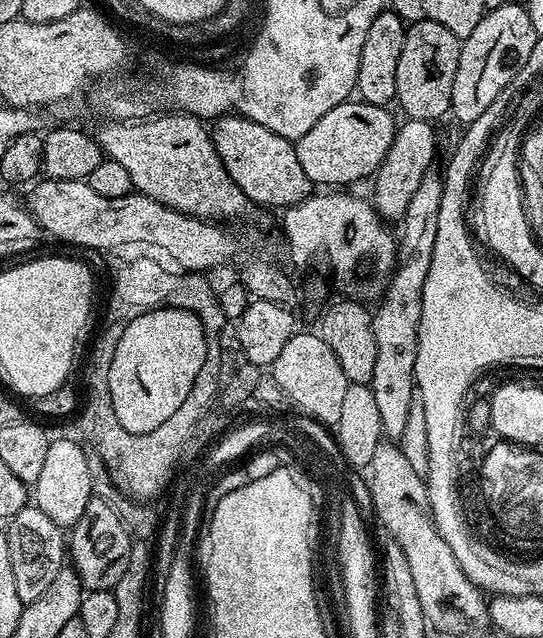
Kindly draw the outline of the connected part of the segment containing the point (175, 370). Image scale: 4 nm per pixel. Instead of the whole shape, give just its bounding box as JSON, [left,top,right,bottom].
[106,308,206,428]

